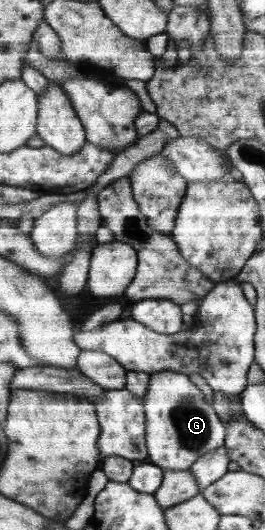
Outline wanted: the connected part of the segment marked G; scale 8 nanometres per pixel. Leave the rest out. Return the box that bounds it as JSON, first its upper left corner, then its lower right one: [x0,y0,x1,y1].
[141,370,227,470]

